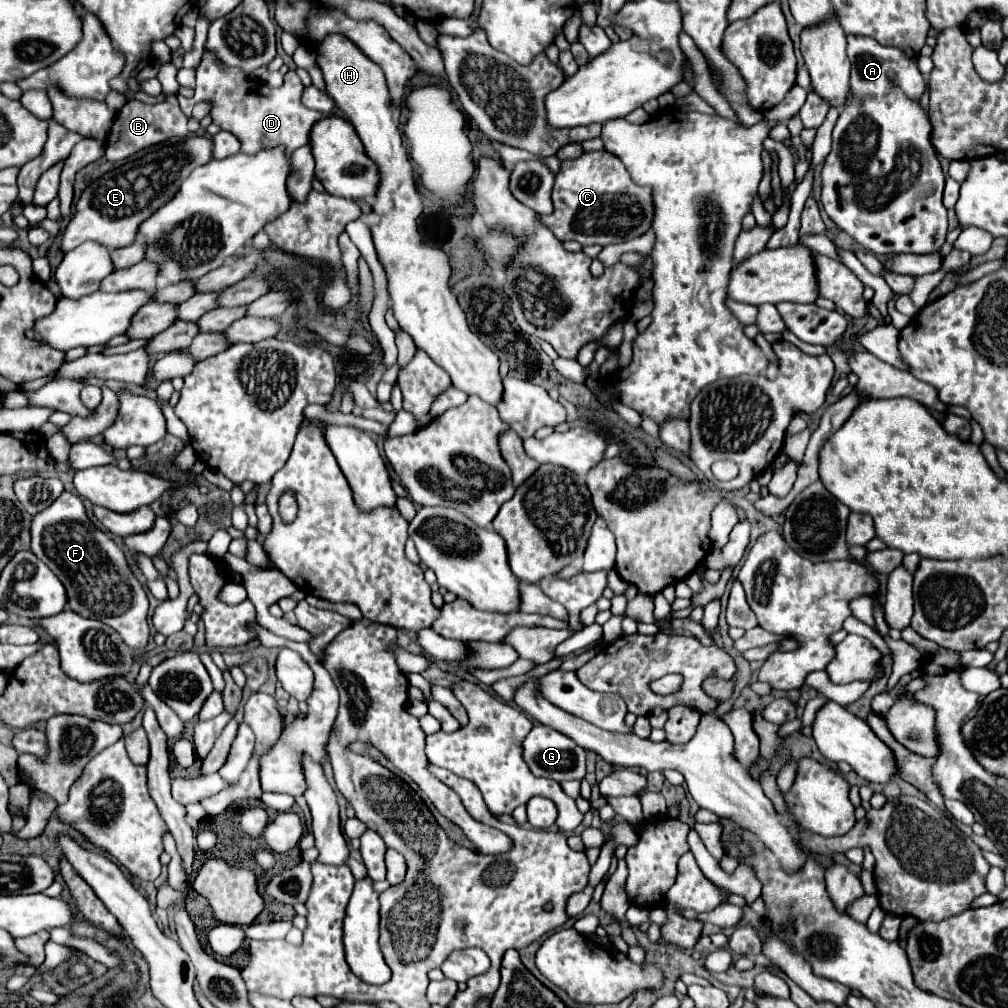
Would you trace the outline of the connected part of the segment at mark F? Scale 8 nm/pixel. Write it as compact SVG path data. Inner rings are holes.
M64 491L60 499L34 517L32 553L58 575L66 587L68 607L72 611L110 625L132 649L144 649L148 645L148 597L132 575L122 549L86 517L78 495Z

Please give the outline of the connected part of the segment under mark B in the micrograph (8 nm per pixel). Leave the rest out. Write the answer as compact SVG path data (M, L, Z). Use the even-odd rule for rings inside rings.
M168 95L162 103L156 103L156 105L144 105L140 101L130 101L116 113L112 131L106 139L104 155L108 161L122 161L122 159L134 155L136 151L162 143L166 139L172 139L172 137L182 139L188 135L186 123L188 123L188 117L182 113L176 95Z

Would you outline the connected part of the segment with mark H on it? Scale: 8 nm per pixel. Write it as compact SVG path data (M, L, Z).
M342 33L324 37L316 53L328 95L354 125L368 157L374 159L380 167L380 185L372 203L374 213L380 219L372 227L372 237L378 259L386 269L392 311L398 325L412 337L418 349L428 353L428 357L450 375L456 389L464 391L466 395L478 395L490 405L500 405L504 385L498 373L498 355L470 331L466 315L460 311L460 305L450 291L448 255L444 255L444 251L438 251L438 247L428 247L428 243L420 239L416 219L422 211L422 199L416 193L412 165L402 145L400 109L390 99L384 71Z

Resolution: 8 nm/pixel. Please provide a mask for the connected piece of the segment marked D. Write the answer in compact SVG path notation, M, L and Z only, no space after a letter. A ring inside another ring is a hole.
M204 53L202 61L198 65L198 71L196 71L194 99L196 101L204 101L204 99L212 101L212 113L210 115L212 115L214 123L220 125L226 131L234 131L234 135L242 141L242 151L244 153L254 155L260 149L272 149L276 145L284 145L284 147L288 147L288 155L292 155L292 151L296 151L298 147L302 147L310 141L312 125L324 117L320 111L312 111L312 109L302 105L302 101L300 101L302 91L304 91L304 85L300 81L300 77L296 75L296 71L286 73L286 83L282 87L270 89L266 85L254 83L252 77L248 77L246 73L226 67L224 63L220 63L220 59L212 57L212 53Z

